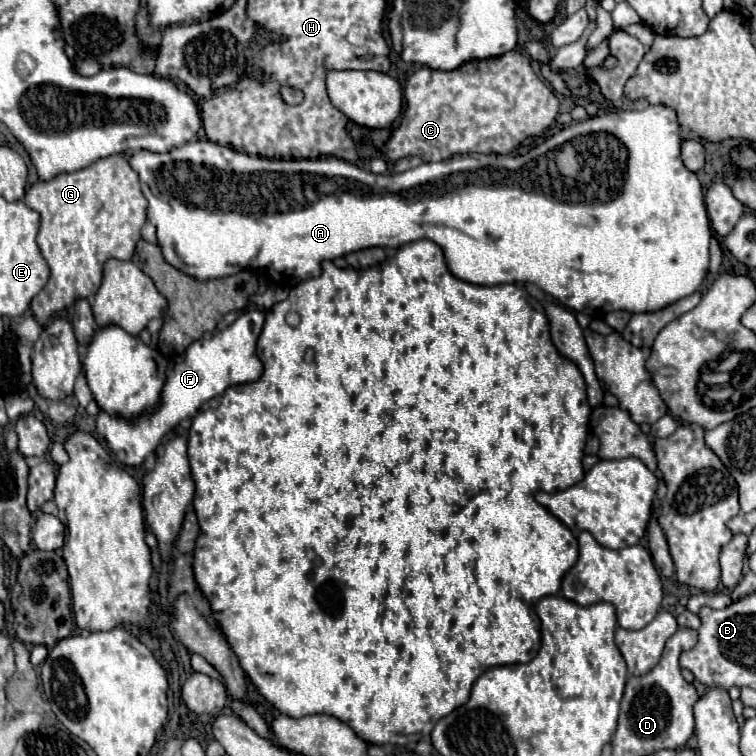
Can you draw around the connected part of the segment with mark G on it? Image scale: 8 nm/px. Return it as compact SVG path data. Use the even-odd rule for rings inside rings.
M115 154L115 156L101 158L77 172L59 174L49 182L37 182L27 190L25 204L31 210L39 212L41 228L37 234L37 244L51 270L49 282L31 302L31 310L35 318L39 320L41 326L45 326L47 320L53 318L53 314L67 310L75 302L75 298L89 298L97 292L97 288L101 286L103 264L109 258L129 260L133 256L135 244L141 240L139 230L147 220L147 200L141 194L137 172L129 166L125 156Z

